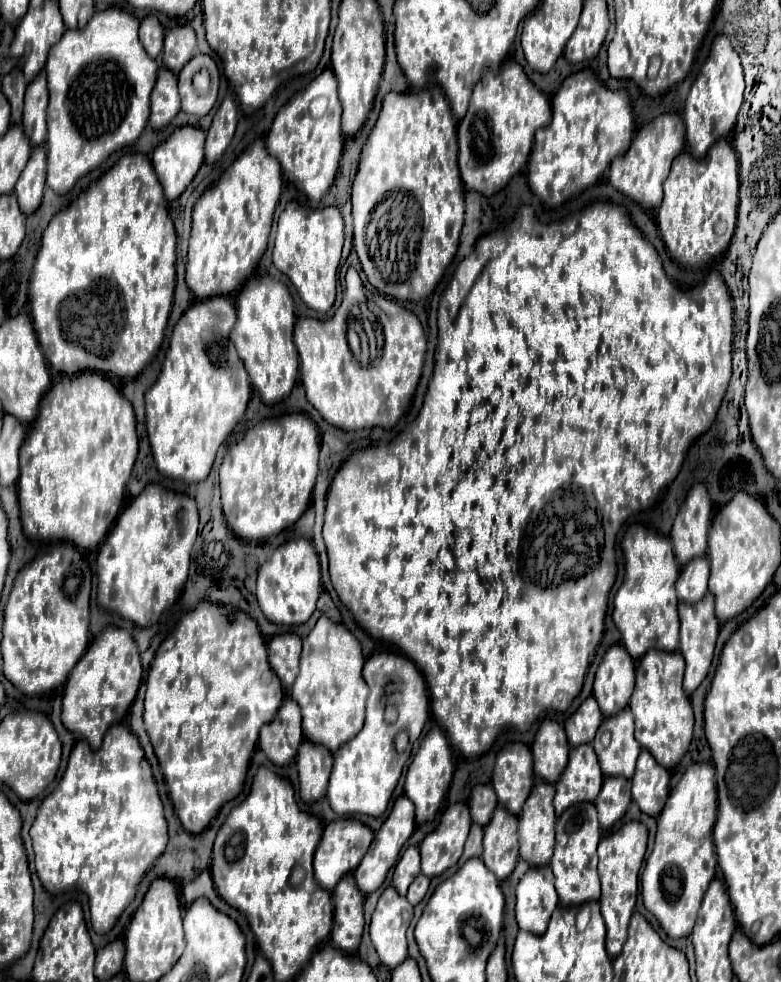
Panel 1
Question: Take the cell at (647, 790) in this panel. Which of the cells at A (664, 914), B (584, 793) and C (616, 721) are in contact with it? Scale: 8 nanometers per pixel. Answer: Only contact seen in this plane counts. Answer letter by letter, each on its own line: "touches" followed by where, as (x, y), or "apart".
A: touches (664, 803)
B: apart
C: touches (635, 763)

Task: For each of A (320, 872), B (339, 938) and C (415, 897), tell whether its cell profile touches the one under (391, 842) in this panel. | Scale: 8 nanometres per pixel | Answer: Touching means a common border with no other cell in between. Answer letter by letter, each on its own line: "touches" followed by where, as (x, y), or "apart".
A: touches (365, 853)
B: touches (357, 885)
C: apart

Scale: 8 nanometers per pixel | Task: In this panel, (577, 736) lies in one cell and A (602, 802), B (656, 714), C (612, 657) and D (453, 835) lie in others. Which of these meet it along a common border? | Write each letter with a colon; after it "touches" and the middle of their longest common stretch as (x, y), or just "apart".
A: apart
B: apart
C: touches (598, 705)
D: apart

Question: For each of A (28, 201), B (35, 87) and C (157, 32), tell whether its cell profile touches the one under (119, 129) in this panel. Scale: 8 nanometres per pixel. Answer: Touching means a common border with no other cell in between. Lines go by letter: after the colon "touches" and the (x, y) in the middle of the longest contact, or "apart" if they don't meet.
A: touches (46, 164)
B: touches (47, 105)
C: touches (142, 44)

